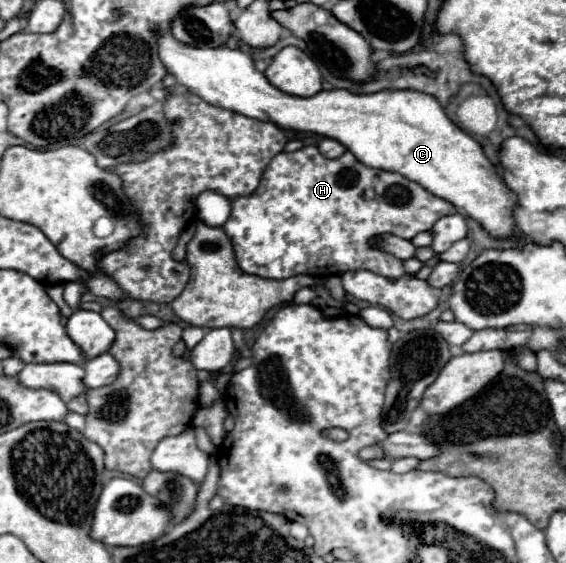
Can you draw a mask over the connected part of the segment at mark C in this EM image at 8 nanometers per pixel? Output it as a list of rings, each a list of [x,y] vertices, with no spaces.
[[[155,31],[157,47],[159,47],[159,59],[163,61],[165,69],[171,71],[171,75],[177,79],[179,85],[183,85],[187,91],[199,95],[211,105],[259,119],[259,121],[271,121],[281,129],[295,129],[295,131],[311,131],[319,133],[323,137],[331,137],[341,141],[361,163],[385,169],[393,173],[401,173],[403,177],[409,177],[411,181],[417,181],[425,189],[429,189],[433,195],[453,203],[459,211],[463,207],[465,215],[477,221],[493,239],[513,239],[515,237],[515,221],[513,221],[513,209],[517,205],[517,195],[503,183],[501,175],[497,173],[495,165],[485,157],[481,145],[469,137],[463,129],[459,129],[443,111],[439,101],[435,97],[429,97],[425,93],[413,93],[413,91],[385,91],[385,93],[371,93],[371,95],[357,95],[345,89],[331,89],[331,91],[319,91],[313,97],[293,97],[277,87],[273,87],[263,73],[259,73],[253,65],[253,59],[249,53],[243,53],[239,49],[231,49],[227,45],[219,47],[195,47],[189,43],[183,43],[175,39],[167,31]]]

